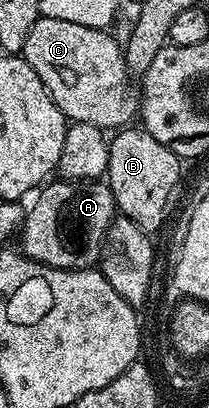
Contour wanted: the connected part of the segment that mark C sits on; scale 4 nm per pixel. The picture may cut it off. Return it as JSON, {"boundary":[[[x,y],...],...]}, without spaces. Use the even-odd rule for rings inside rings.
{"boundary":[[[41,17],[33,29],[29,29],[29,37],[25,37],[21,58],[41,77],[57,109],[61,109],[71,123],[123,129],[134,120],[131,119],[134,115],[136,118],[140,114],[141,99],[131,88],[133,79],[127,73],[120,40],[107,34],[111,33],[98,27]]]}

